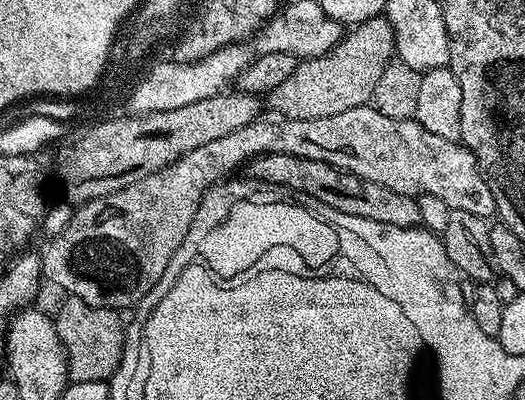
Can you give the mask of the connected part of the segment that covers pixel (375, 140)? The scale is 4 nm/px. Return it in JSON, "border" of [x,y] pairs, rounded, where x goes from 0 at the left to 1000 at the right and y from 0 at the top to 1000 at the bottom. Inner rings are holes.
{"border":[[[703,260],[684,265],[682,270],[667,270],[667,280],[651,280],[644,290],[613,290],[606,300],[560,300],[552,295],[547,300],[524,300],[526,305],[503,303],[490,300],[478,305],[476,310],[469,310],[469,320],[451,320],[450,328],[436,330],[432,340],[423,340],[417,350],[406,350],[400,360],[385,360],[385,370],[370,370],[370,380],[354,380],[345,395],[331,400],[316,420],[309,420],[301,430],[293,430],[255,460],[234,465],[225,480],[210,480],[192,495],[181,495],[170,505],[147,513],[139,523],[145,528],[139,530],[137,548],[101,590],[99,608],[84,625],[84,655],[80,645],[82,693],[86,685],[103,713],[116,715],[124,725],[120,730],[124,738],[147,745],[149,750],[164,750],[164,760],[171,760],[173,765],[219,775],[223,780],[250,778],[251,768],[263,760],[263,750],[270,750],[270,740],[278,740],[278,730],[286,730],[286,720],[293,720],[293,710],[301,710],[301,690],[309,690],[309,680],[316,680],[316,660],[324,660],[324,640],[331,640],[331,630],[339,630],[339,610],[347,610],[347,600],[354,600],[354,580],[362,580],[362,560],[370,550],[370,530],[377,530],[377,510],[385,503],[389,483],[400,468],[429,453],[446,430],[440,430],[440,425],[450,423],[453,415],[463,418],[478,395],[490,395],[501,385],[520,385],[522,380],[541,380],[552,390],[575,390],[583,400],[613,400],[621,410],[636,410],[659,430],[674,430],[674,440],[690,440],[690,450],[712,450],[712,460],[728,460],[728,470],[750,470],[750,480],[766,480],[768,485],[783,485],[787,490],[804,485],[834,490],[834,500],[844,500],[859,525],[903,530],[903,540],[924,550],[935,548],[945,535],[941,490],[933,480],[926,450],[914,435],[907,393],[891,378],[891,368],[876,355],[842,350],[842,340],[827,340],[827,330],[811,330],[811,320],[804,320],[804,310],[796,310],[783,295],[750,300],[743,290],[728,290],[728,280],[720,280]]]}

